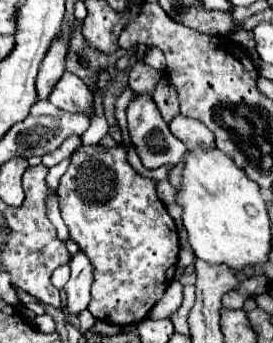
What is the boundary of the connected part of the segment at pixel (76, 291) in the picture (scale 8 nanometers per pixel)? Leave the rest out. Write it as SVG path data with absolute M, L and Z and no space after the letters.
M77 252L71 258L71 278L65 284L65 292L67 292L67 312L69 314L79 314L87 308L89 304L89 288L93 282L93 266L89 262L89 258L81 252Z

